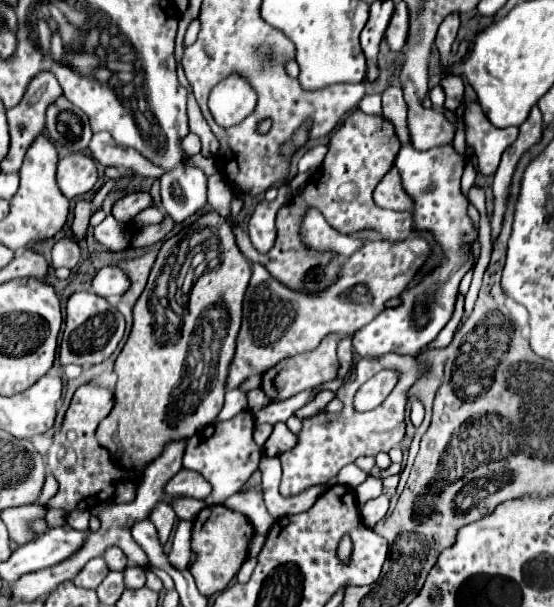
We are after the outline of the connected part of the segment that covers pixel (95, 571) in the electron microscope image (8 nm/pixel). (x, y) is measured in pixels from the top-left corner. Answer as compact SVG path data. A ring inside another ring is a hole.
M95 558L95 560L89 560L87 564L85 564L85 568L75 576L75 584L79 584L81 588L97 588L101 582L103 582L103 578L109 574L109 568L107 568L107 564L105 564L105 560L103 558Z

